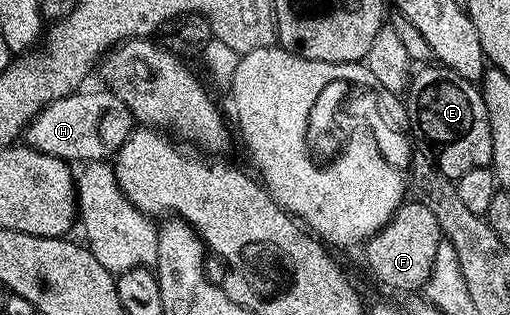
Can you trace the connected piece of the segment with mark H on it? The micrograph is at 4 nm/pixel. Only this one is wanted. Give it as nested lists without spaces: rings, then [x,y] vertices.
[[[100,87],[94,93],[78,91],[69,97],[52,101],[42,113],[25,128],[24,144],[47,155],[61,157],[67,162],[88,163],[109,161],[123,147],[123,143],[133,134],[135,118],[133,113],[108,88]]]

